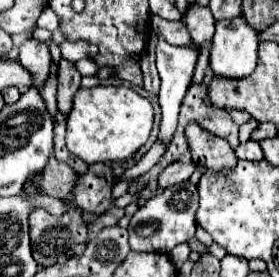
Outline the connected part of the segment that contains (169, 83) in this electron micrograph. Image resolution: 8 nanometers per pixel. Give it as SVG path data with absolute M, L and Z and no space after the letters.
M157 35L157 49L155 49L155 55L157 55L157 71L161 75L161 91L159 91L159 105L161 105L161 125L159 125L159 135L157 139L169 147L171 143L171 137L175 133L175 127L177 127L177 117L179 117L179 107L181 107L181 101L189 89L189 83L193 79L193 71L195 71L195 63L197 63L197 57L199 57L199 51L195 51L193 47L175 47L175 45L169 45L161 35Z

